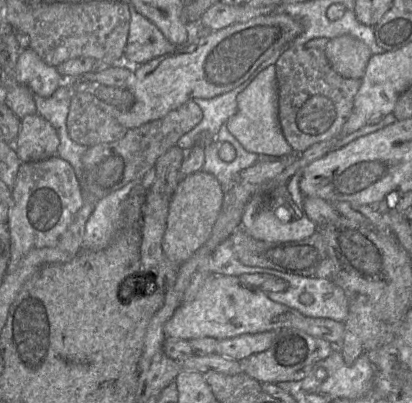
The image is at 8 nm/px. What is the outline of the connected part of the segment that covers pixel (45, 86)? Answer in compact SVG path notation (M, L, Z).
M31 48L23 49L16 64L15 80L18 84L28 87L33 94L50 97L64 82L56 67L46 64Z

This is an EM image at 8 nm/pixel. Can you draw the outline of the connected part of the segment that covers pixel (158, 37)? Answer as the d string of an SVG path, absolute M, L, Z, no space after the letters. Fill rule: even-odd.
M130 1L127 5L130 25L123 56L124 63L136 67L181 49L169 42L156 25L139 14Z

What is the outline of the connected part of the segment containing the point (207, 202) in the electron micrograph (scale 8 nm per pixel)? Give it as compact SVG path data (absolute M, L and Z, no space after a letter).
M198 171L181 178L170 198L162 248L166 258L181 266L209 239L223 204L224 189L210 173Z

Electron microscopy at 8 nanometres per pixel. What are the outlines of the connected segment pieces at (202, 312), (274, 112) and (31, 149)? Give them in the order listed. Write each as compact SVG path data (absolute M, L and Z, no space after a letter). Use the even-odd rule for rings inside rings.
M211 274L202 284L191 302L182 303L165 323L167 337L191 340L213 337L218 341L241 334L278 331L282 328L296 328L307 334L328 341L338 347L344 335L344 324L329 318L313 318L294 308L271 300L260 287L243 283L239 276Z
M270 65L237 96L237 113L227 122L229 132L249 152L260 156L288 156L293 153L287 142L278 119L278 93L276 66Z
M38 113L20 120L14 150L22 163L42 161L55 155L59 137L54 127Z

